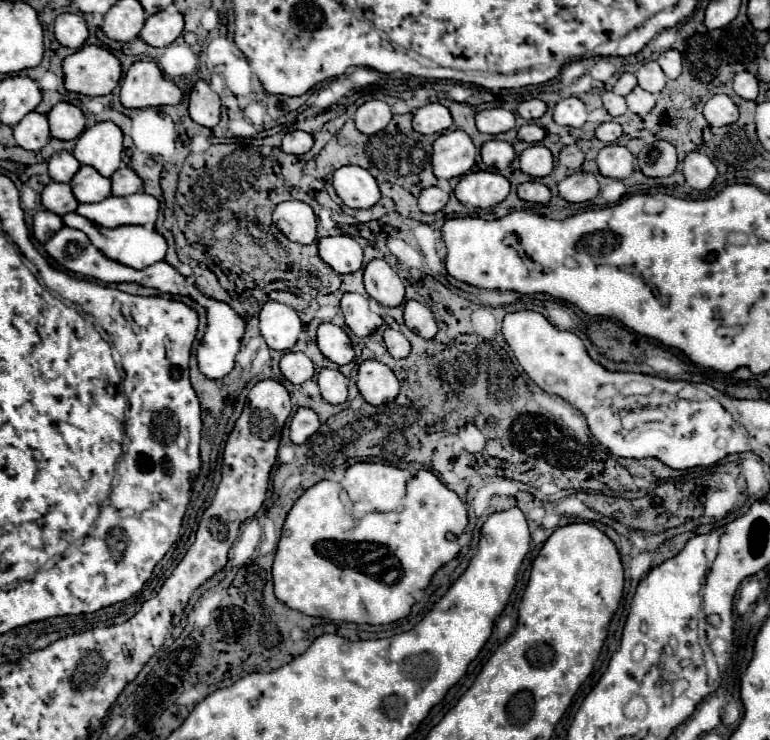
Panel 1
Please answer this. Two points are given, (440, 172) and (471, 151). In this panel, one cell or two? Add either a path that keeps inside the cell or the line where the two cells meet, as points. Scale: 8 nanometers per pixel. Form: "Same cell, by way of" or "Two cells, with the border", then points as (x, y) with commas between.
Same cell, by way of (464, 145)

